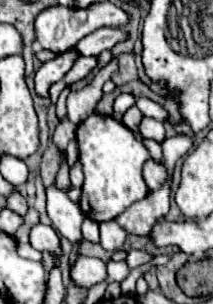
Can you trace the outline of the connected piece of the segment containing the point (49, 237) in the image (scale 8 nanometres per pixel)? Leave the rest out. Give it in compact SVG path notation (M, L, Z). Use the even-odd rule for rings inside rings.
M38 223L30 231L30 245L38 251L50 251L50 253L60 253L60 241L58 235L52 227Z

